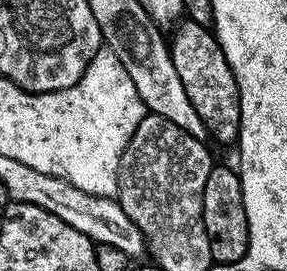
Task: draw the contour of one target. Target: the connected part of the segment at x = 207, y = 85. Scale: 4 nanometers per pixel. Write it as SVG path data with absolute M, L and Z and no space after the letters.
M183 21L174 31L175 36L170 36L169 39L171 56L177 69L177 77L181 77L181 85L185 85L189 105L197 109L197 117L201 117L212 140L215 138L219 143L234 144L238 140L241 125L241 101L233 69L229 69L229 61L225 61L225 53L215 37L214 30Z

